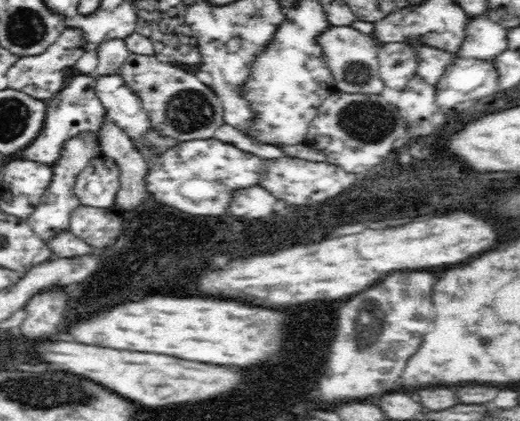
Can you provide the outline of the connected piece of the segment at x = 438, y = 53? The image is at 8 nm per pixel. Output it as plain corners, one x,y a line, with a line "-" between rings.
409,41
409,45
417,52
417,75
429,85
435,86
453,63
455,55
436,47
422,45
420,41

